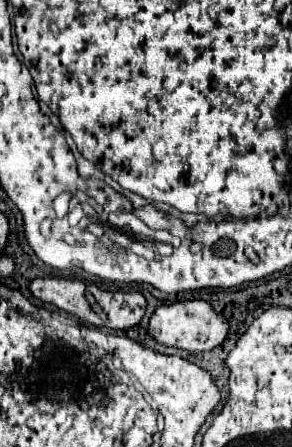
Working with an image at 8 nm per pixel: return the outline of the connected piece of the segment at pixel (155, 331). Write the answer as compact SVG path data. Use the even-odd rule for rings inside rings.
M179 301L171 305L161 305L155 309L149 321L147 333L163 345L179 347L185 351L211 351L221 345L227 337L227 321L217 315L207 301Z

